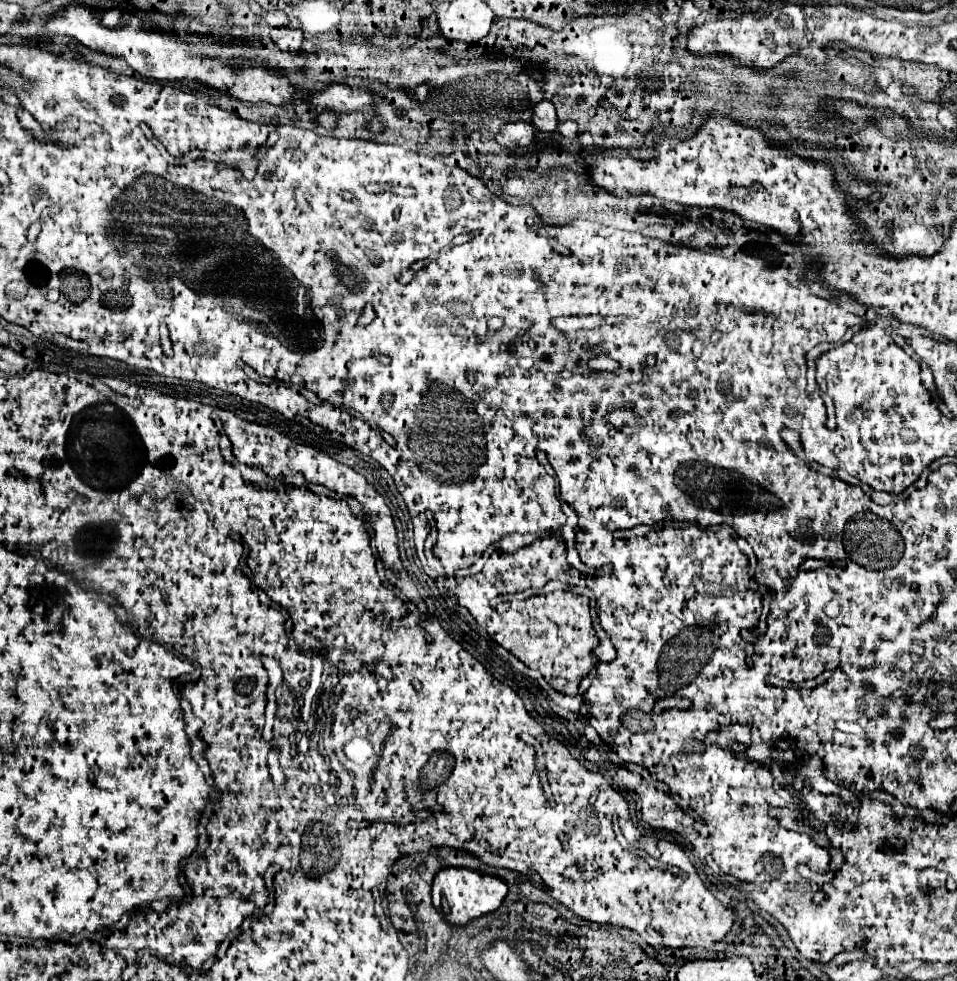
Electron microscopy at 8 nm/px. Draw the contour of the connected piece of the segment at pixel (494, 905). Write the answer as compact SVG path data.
M441 870L433 882L433 906L453 926L465 926L471 920L499 910L507 896L507 884L497 876L481 876L473 870Z

